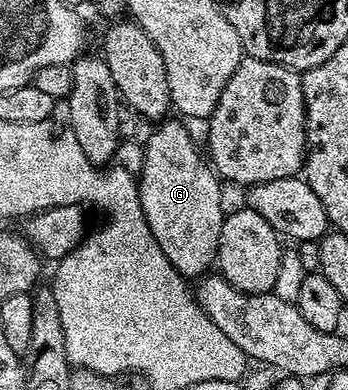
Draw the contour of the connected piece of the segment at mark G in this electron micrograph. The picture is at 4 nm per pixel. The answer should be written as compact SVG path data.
M171 117L160 122L156 126L159 128L145 139L145 169L137 177L139 200L145 221L149 221L149 229L153 229L153 237L157 237L157 245L161 245L161 253L169 257L173 269L177 269L184 279L195 281L212 270L219 254L221 225L225 218L223 191L219 188L221 180L218 174L204 154L195 148L195 143L187 132L188 124L175 119Z

